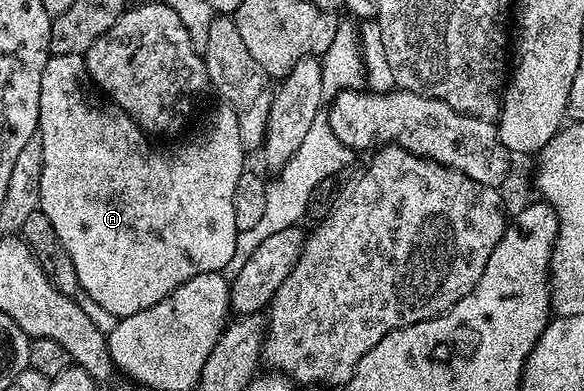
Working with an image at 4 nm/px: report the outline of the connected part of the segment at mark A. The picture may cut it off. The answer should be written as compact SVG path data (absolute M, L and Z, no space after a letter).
M52 55L44 66L42 73L42 93L40 94L40 125L38 137L42 141L42 181L40 182L39 210L50 217L50 225L54 225L54 233L58 233L58 241L70 253L70 261L74 261L74 269L78 273L80 290L102 305L110 313L123 317L133 315L142 309L150 309L158 301L162 301L174 289L184 286L186 279L198 277L211 271L223 272L224 266L234 257L237 229L234 225L234 185L238 185L238 177L246 170L246 152L242 145L242 137L238 137L238 117L230 104L221 102L220 108L212 115L208 128L201 135L180 143L177 147L168 147L163 151L151 143L149 132L143 131L126 112L111 101L99 103L97 92L88 78L88 64L82 55Z

